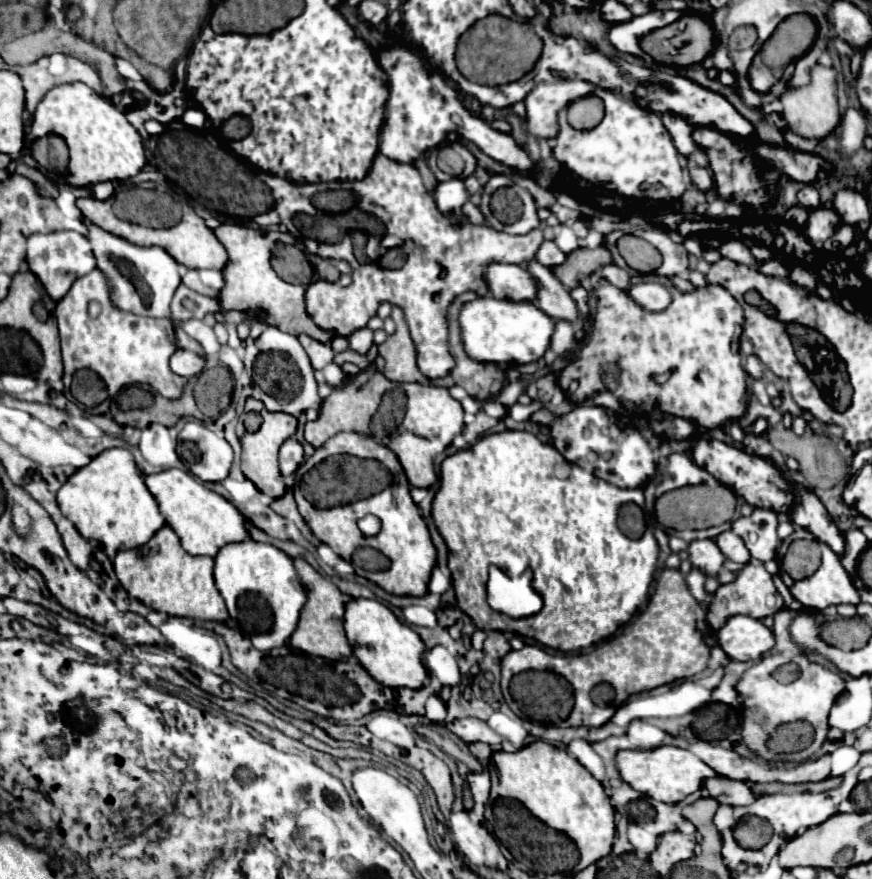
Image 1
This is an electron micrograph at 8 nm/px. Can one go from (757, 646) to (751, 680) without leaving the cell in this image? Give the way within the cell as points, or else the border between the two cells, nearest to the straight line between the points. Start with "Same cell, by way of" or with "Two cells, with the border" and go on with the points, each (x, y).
Two cells, with the border (753, 662), (757, 662), (757, 660), (760, 660), (763, 656), (765, 656), (765, 654), (771, 653)

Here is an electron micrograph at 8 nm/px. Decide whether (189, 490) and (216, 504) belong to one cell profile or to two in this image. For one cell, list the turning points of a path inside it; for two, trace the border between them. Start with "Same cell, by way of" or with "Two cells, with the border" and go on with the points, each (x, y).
Same cell, by way of (202, 495)

